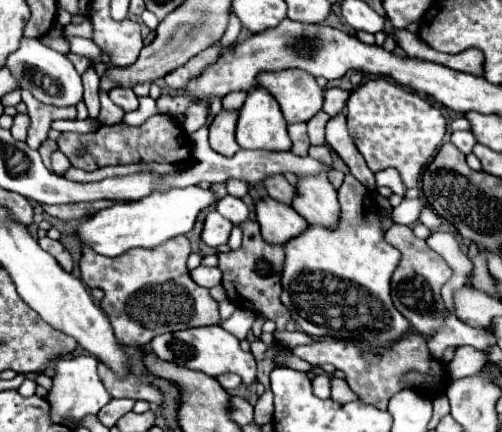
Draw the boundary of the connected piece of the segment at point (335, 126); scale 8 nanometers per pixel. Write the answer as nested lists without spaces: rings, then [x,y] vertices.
[[[338,113],[338,115],[330,117],[330,121],[326,125],[326,143],[344,159],[344,163],[350,167],[350,173],[362,185],[366,185],[370,191],[376,189],[374,173],[368,169],[364,157],[358,153],[358,149],[354,145],[354,139],[350,137],[344,113]]]

